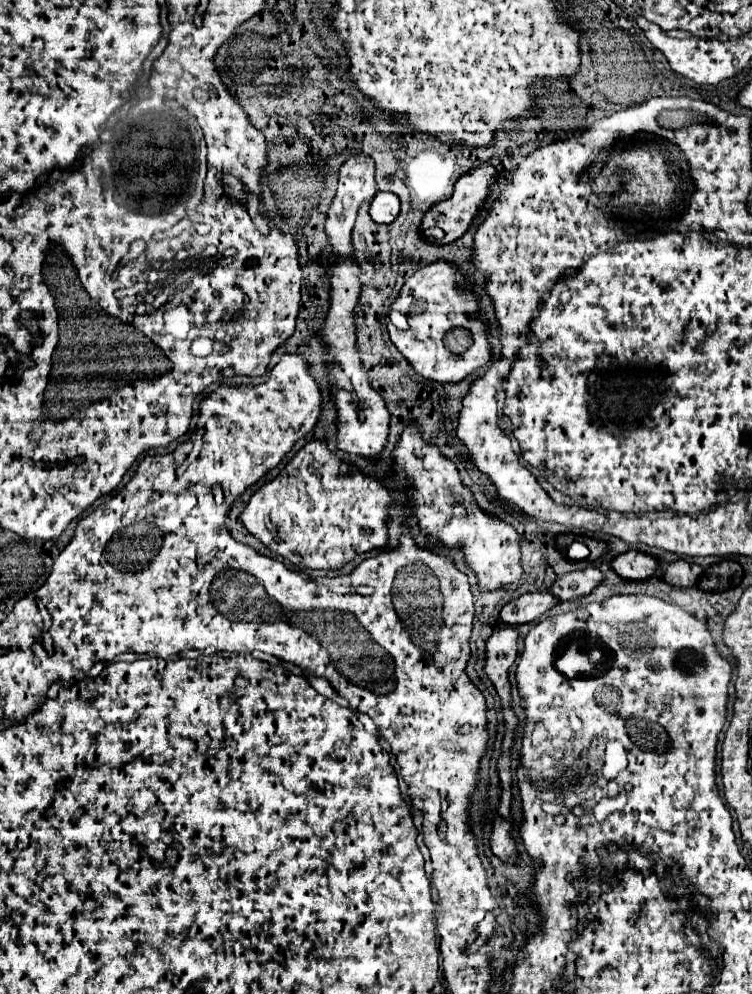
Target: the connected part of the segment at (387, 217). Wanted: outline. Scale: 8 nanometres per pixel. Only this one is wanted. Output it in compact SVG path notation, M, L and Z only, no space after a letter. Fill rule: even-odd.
M378 192L370 204L370 216L378 224L390 224L400 212L400 200L392 192Z

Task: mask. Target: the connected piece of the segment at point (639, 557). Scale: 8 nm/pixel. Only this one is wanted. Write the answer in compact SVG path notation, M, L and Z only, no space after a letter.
M630 550L612 560L612 568L626 580L650 578L658 570L658 566L660 566L658 558L638 552L638 550Z

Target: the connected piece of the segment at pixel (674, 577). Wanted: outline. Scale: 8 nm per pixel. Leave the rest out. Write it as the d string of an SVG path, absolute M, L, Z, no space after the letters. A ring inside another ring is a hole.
M676 560L676 562L670 562L666 566L664 580L668 584L672 584L672 586L678 586L678 588L690 588L690 586L696 586L702 572L704 572L704 568L694 564L694 562Z

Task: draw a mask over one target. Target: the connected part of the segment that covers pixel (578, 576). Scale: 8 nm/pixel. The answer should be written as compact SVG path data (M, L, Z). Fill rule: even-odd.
M590 566L586 570L570 572L566 576L556 578L550 592L560 600L576 600L580 596L590 594L596 586L600 586L600 580L604 580L604 572L596 566Z

